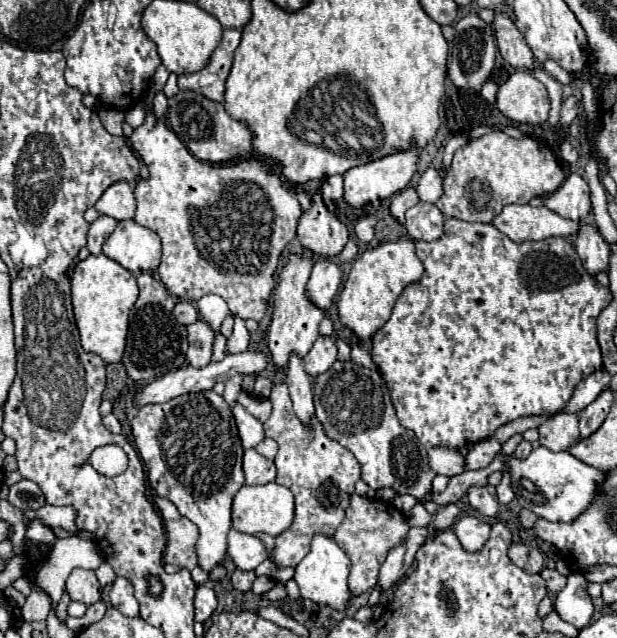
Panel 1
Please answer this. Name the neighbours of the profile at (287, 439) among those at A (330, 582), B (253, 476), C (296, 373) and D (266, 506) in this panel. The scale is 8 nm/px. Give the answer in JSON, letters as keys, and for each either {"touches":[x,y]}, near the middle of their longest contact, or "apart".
{"A":{"touches":[310,546]},"B":{"touches":[276,469]},"C":{"touches":[293,408]},"D":{"touches":[294,505]}}

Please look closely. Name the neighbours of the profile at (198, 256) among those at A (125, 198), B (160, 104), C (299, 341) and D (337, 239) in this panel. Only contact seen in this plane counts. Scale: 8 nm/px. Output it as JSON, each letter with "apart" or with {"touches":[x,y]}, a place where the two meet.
{"A":{"touches":[135,200]},"B":{"touches":[153,109]},"C":{"touches":[274,288]},"D":{"touches":[297,224]}}

